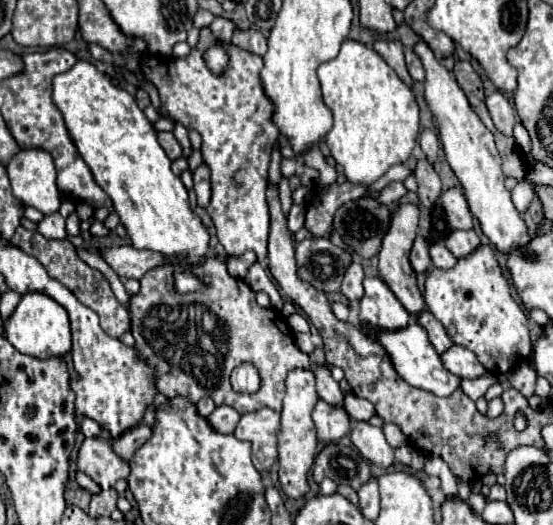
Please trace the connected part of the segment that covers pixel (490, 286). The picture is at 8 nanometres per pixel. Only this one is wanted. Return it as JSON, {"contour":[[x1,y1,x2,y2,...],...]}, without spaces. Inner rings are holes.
{"contour":[[479,245,469,257,457,259,457,265,451,269,433,267,427,273,423,297,427,309,443,323,451,341,471,349,489,373,507,373,531,355,529,319,511,295,511,283,503,275,491,245]]}

